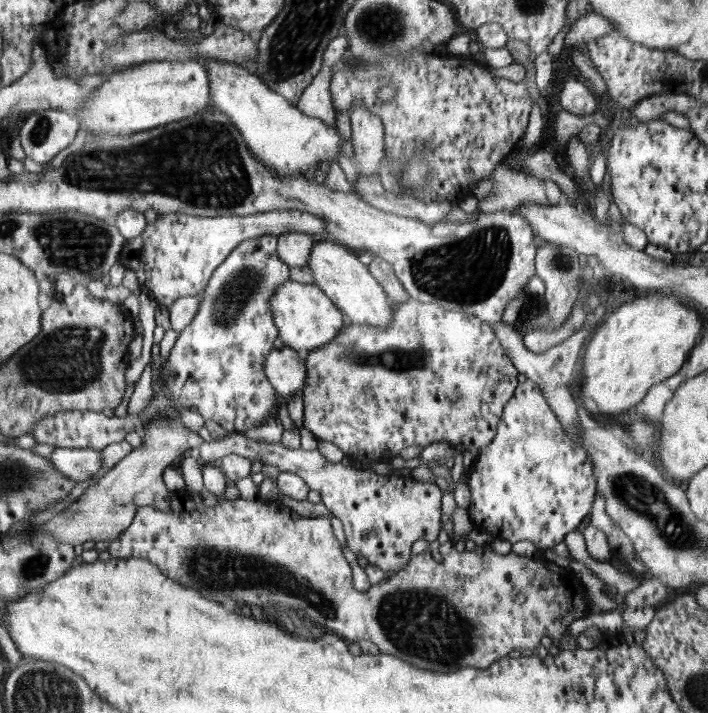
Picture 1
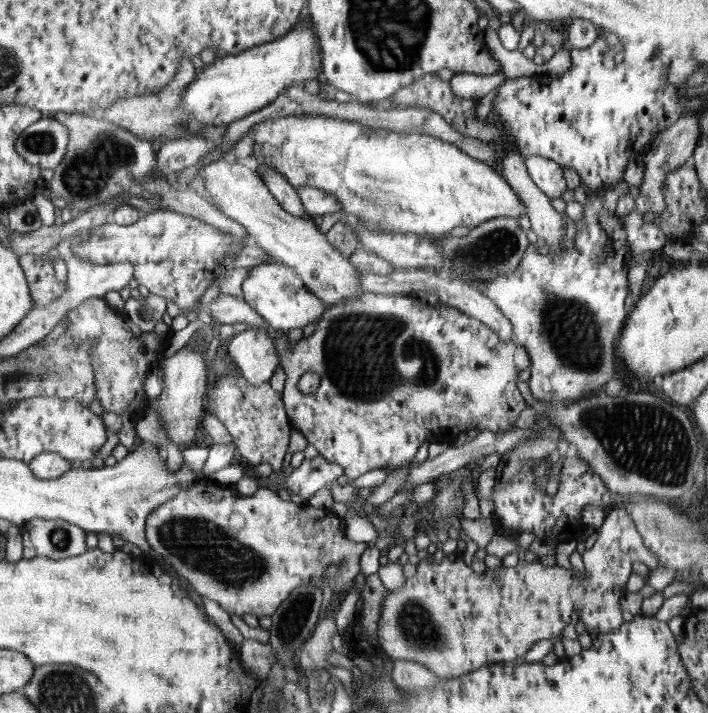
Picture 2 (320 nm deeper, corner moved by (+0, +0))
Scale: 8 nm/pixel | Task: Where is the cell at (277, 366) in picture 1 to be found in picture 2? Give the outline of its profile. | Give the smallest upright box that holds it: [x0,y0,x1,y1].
[227,328,282,386]

